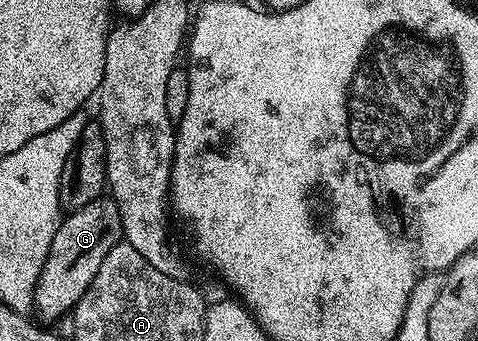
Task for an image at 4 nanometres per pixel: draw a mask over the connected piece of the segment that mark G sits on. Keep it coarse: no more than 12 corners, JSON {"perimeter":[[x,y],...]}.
{"perimeter":[[101,195],[61,220],[32,296],[44,321],[86,295],[122,219]]}

